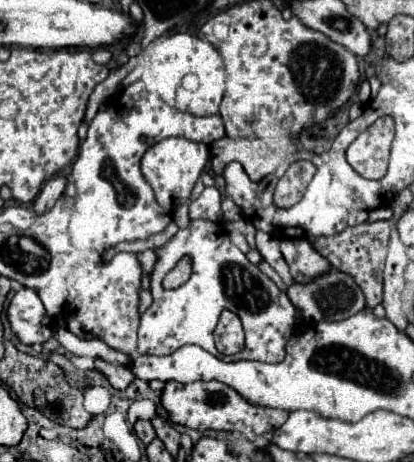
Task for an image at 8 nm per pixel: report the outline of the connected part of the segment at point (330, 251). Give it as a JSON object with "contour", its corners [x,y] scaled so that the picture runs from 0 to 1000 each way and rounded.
{"contour":[[[908,478],[908,483],[870,483],[855,491],[836,491],[826,504],[812,504],[802,513],[758,513],[749,526],[758,526],[758,539],[797,565],[797,574],[836,595],[845,595],[874,634],[884,639],[884,660],[903,669],[923,656],[923,587],[928,565],[937,548],[937,522],[942,522],[947,483],[942,478]]]}

